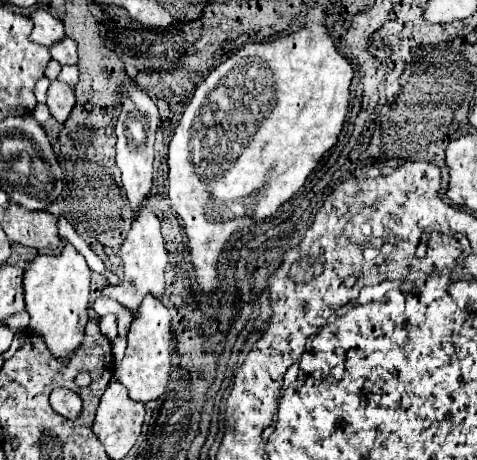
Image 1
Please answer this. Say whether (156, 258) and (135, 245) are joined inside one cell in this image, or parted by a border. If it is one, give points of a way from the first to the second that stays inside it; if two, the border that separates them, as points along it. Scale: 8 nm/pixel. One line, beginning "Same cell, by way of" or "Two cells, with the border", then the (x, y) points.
Same cell, by way of (146, 249)

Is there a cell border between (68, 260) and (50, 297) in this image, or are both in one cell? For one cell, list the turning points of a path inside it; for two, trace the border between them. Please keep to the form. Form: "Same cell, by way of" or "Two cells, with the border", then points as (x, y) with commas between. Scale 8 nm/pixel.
Same cell, by way of (59, 279)

